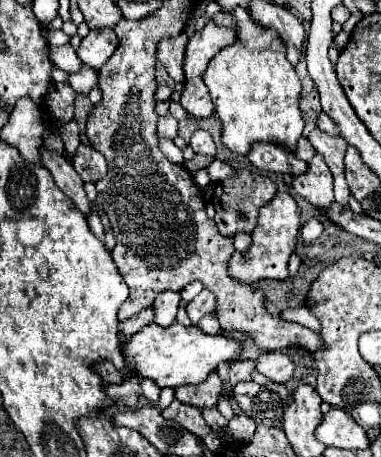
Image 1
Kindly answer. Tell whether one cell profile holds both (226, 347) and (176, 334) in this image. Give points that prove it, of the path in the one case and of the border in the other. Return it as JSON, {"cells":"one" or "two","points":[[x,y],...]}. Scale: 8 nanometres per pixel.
{"cells":"one","points":[[201,341]]}

